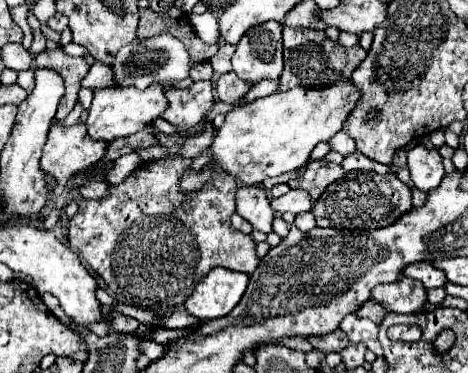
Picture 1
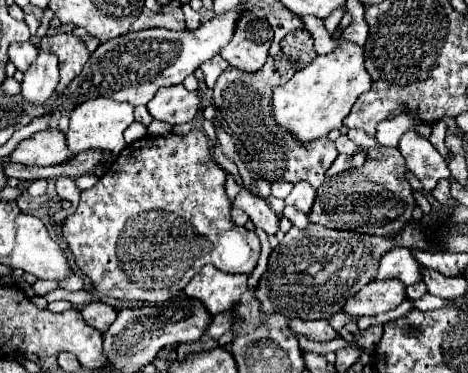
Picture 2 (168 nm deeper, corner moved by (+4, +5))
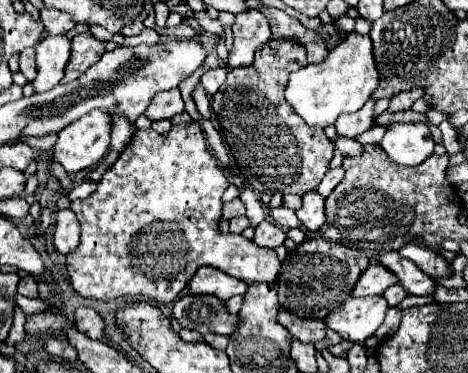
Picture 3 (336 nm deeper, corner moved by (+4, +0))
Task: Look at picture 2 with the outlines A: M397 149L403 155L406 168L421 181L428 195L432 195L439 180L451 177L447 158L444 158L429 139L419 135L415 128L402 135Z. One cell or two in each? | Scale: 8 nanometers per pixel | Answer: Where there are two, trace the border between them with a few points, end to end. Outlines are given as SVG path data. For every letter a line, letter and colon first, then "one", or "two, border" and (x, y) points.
A: one

